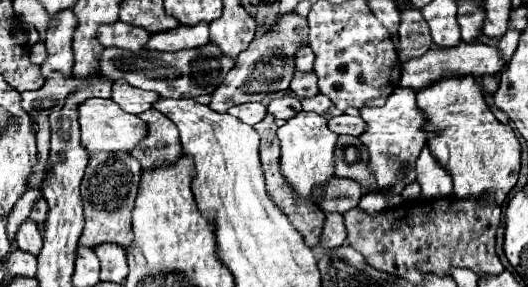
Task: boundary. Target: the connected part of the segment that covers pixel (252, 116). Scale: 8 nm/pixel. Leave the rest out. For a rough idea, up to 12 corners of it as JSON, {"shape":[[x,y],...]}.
{"shape":[[243,103],[229,113],[247,125],[265,117],[265,105]]}

